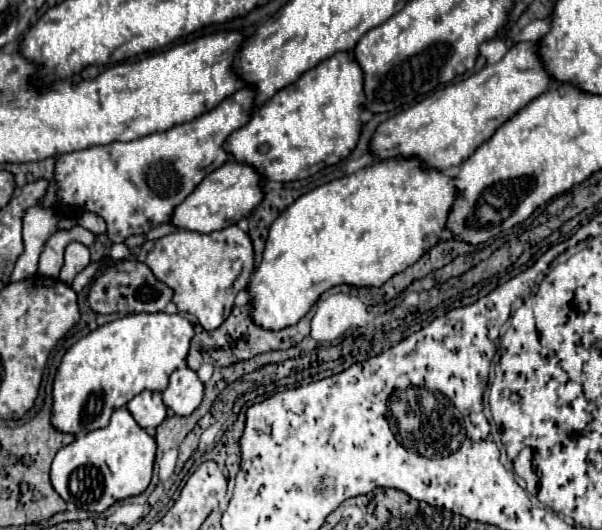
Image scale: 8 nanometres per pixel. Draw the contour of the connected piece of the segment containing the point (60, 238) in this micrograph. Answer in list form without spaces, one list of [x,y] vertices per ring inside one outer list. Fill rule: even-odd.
[[[81,225],[73,227],[71,231],[55,231],[49,241],[45,243],[45,249],[39,259],[39,273],[45,277],[57,279],[57,273],[61,271],[61,261],[63,261],[63,249],[67,247],[69,241],[85,241],[89,243],[89,231],[83,229]]]

